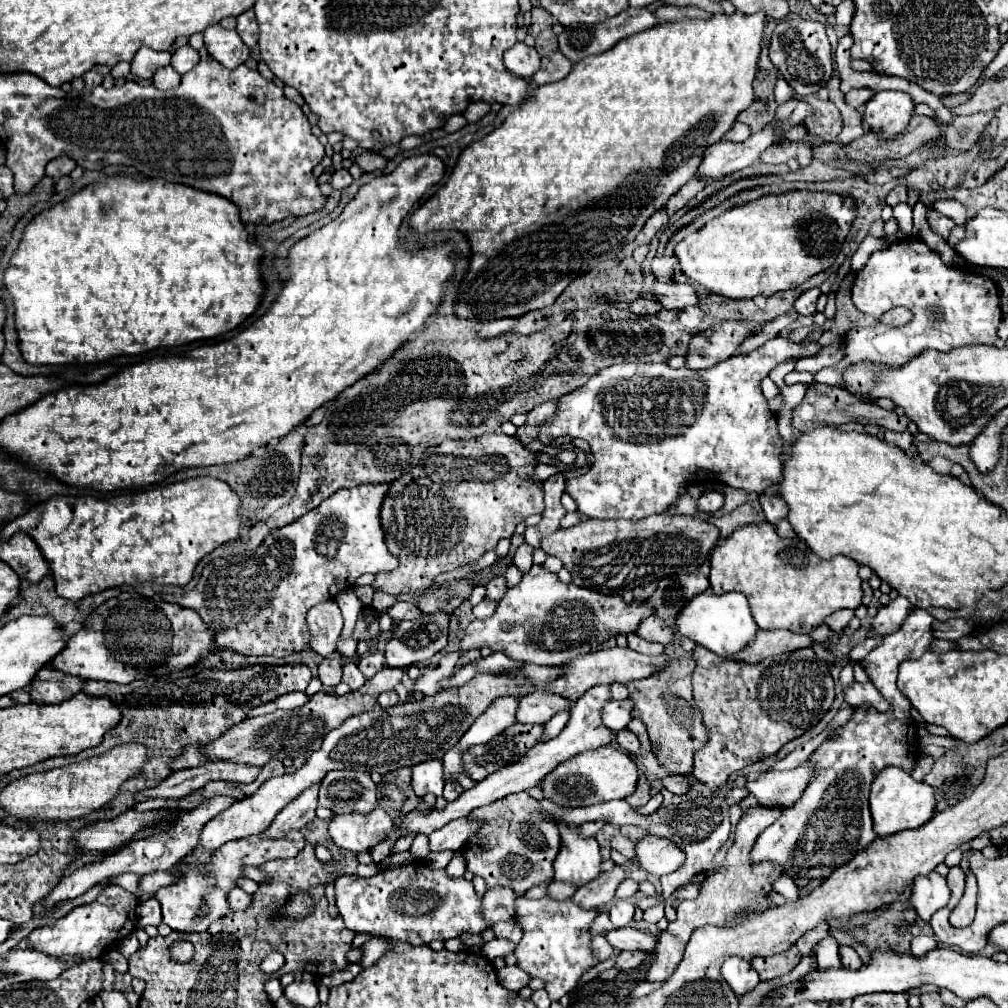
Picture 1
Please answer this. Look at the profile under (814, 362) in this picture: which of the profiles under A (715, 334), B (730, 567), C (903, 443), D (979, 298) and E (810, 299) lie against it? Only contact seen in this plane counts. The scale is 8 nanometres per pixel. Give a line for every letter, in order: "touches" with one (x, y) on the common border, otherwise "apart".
A: apart
B: apart
C: apart
D: touches (833, 364)
E: apart

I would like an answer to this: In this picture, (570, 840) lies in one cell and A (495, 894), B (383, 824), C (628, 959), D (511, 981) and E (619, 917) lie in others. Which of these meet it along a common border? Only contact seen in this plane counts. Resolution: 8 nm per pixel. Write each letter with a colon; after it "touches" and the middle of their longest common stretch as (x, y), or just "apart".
A: apart
B: apart
C: apart
D: apart
E: apart

